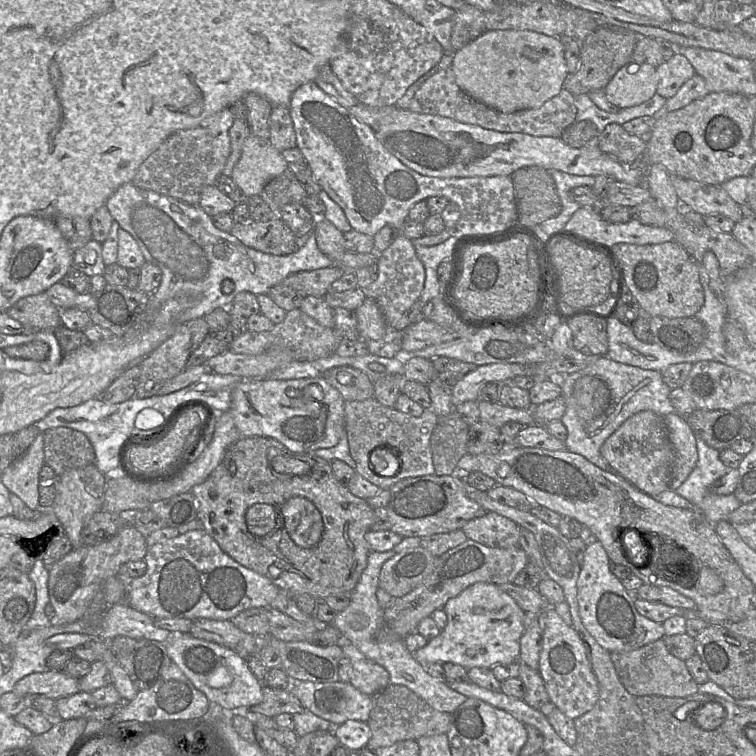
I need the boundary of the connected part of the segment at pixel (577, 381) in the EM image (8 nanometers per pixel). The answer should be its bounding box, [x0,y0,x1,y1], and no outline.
[561,356,676,475]

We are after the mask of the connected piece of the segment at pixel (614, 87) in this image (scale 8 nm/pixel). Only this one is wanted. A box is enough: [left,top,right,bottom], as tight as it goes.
[603,59,657,109]

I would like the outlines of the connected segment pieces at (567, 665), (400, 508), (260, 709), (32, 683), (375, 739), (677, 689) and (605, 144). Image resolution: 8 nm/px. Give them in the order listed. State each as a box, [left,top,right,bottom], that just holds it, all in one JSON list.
[[538,607,599,720],[386,474,487,538],[247,684,305,718],[12,670,79,700],[366,684,452,751],[611,639,699,697],[597,123,646,164]]

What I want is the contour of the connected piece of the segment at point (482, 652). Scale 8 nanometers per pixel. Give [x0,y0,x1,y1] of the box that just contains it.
[412,583,525,669]

